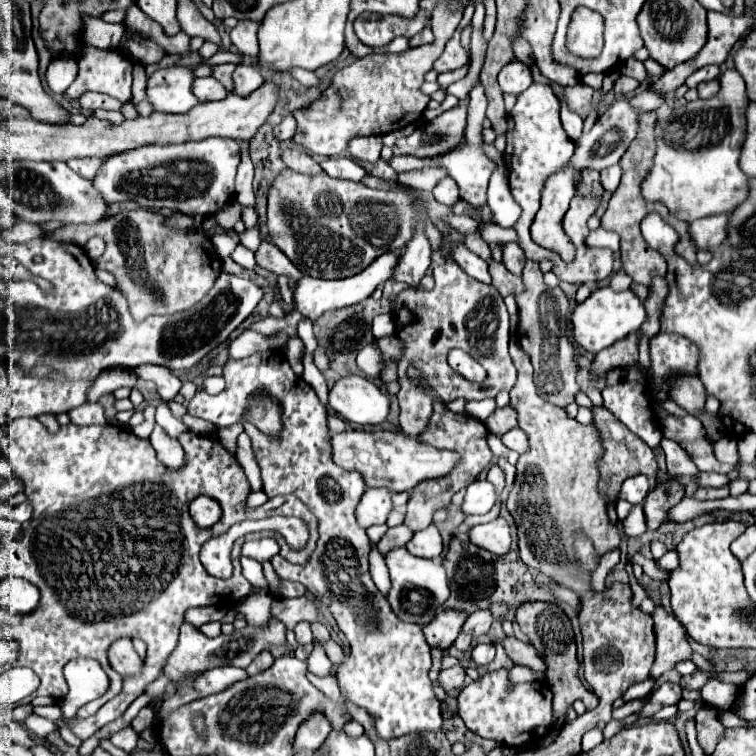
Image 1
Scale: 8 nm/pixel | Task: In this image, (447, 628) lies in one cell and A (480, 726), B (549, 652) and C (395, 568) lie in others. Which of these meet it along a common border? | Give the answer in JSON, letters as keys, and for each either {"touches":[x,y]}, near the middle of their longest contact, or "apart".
{"A":"apart","B":"apart","C":{"touches":[434,616]}}

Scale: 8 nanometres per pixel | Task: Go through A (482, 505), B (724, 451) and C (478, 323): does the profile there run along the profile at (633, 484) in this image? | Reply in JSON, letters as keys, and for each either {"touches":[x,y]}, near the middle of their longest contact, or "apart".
{"A":"apart","B":"apart","C":"apart"}

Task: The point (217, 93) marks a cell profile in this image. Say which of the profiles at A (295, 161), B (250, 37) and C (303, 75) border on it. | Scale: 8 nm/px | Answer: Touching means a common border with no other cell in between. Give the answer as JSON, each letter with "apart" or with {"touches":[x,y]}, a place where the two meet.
{"A":"apart","B":"apart","C":"apart"}

